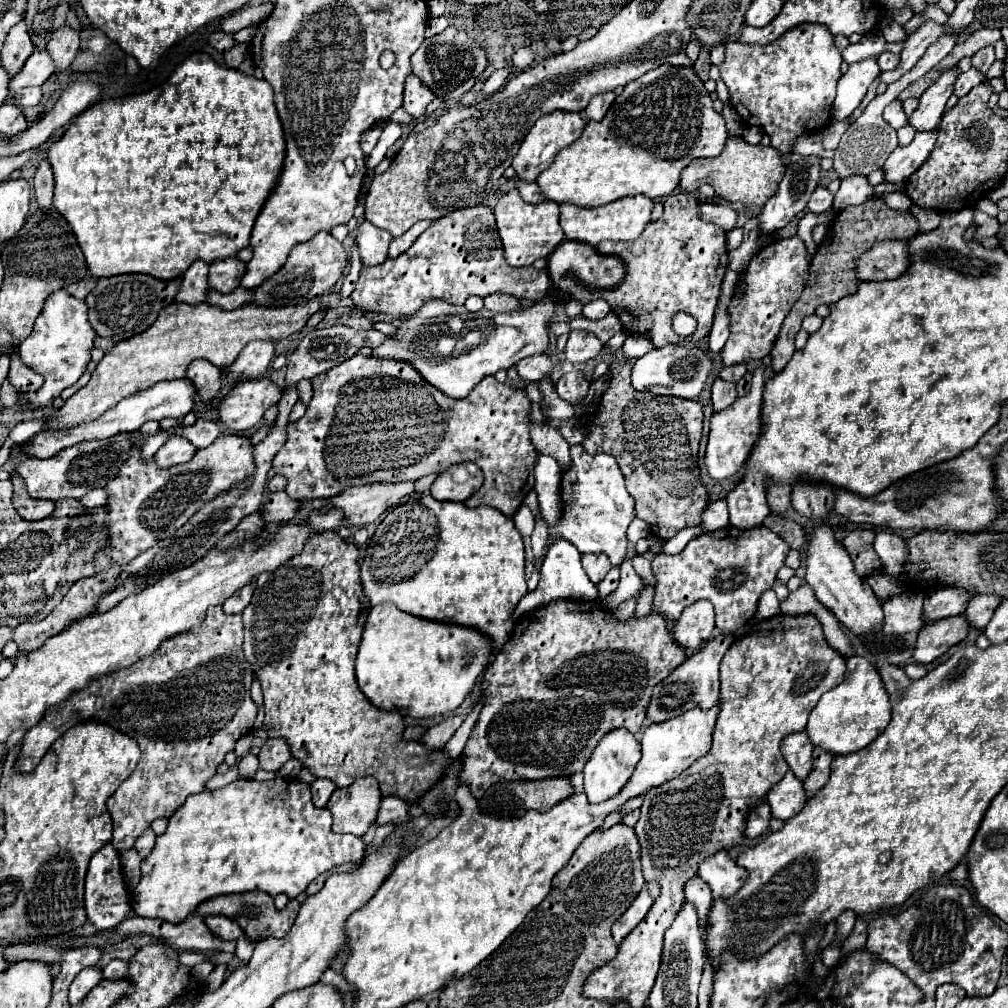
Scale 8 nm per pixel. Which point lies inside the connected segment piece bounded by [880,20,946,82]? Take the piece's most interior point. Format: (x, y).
(916, 44)

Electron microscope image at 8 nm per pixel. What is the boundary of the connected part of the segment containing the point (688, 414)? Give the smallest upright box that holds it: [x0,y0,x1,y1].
[580,362,708,540]

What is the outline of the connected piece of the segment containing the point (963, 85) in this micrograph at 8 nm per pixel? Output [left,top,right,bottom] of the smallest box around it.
[954,66,986,98]

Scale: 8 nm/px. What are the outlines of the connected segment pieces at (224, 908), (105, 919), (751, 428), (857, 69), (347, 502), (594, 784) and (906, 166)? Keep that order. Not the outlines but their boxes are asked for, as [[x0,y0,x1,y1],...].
[[194,892,300,942],[84,844,132,930],[704,365,766,480],[832,58,880,120],[332,482,414,526],[584,728,640,802],[884,130,936,182]]

